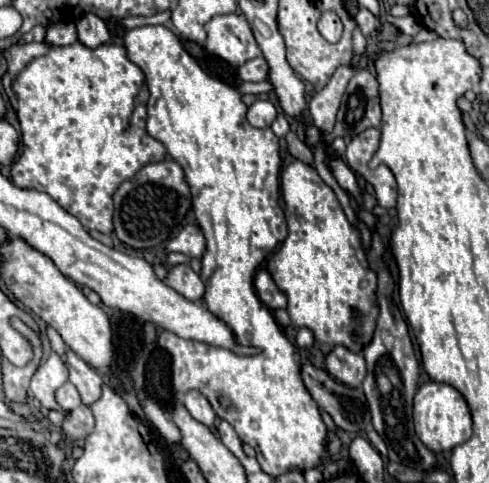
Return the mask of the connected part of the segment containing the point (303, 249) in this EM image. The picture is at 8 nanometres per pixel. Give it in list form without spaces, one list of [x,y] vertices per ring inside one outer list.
[[[294,161],[282,171],[282,197],[284,197],[284,213],[288,223],[288,235],[280,243],[280,247],[268,257],[266,269],[272,275],[276,287],[286,295],[286,311],[296,329],[306,327],[314,333],[316,343],[322,353],[328,355],[336,345],[344,345],[352,353],[362,353],[364,345],[372,341],[372,333],[376,329],[376,273],[368,269],[368,257],[362,249],[360,233],[346,219],[344,209],[334,195],[334,191],[318,177],[316,169]]]

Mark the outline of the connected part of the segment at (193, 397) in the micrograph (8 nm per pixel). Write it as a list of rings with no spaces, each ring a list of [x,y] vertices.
[[[196,389],[188,391],[188,393],[184,395],[184,405],[186,405],[186,409],[190,411],[190,415],[192,415],[196,421],[204,423],[206,427],[212,427],[212,425],[216,423],[216,413],[214,413],[210,401],[208,401],[200,391],[196,391]]]

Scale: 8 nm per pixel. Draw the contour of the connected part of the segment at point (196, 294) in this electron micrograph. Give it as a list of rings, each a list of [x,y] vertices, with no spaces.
[[[174,265],[164,283],[190,301],[200,301],[204,297],[204,283],[190,265]]]

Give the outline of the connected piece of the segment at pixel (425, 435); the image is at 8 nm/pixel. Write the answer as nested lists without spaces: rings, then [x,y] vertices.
[[[430,381],[430,383],[420,385],[420,389],[416,391],[416,397],[413,399],[413,421],[416,435],[434,453],[450,451],[456,445],[468,441],[468,437],[472,435],[470,409],[468,409],[464,397],[446,383]]]

